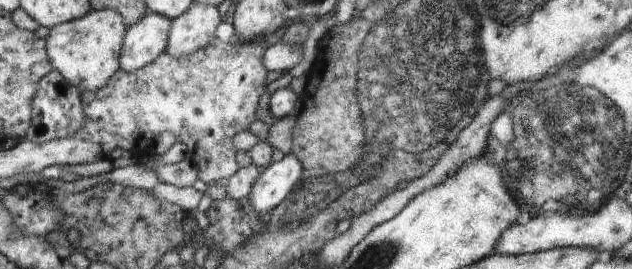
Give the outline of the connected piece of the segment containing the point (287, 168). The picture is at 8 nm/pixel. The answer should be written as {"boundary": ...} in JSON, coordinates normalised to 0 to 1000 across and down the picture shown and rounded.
{"boundary":[[[465,569],[432,599],[413,632],[399,710],[391,725],[402,781],[411,796],[432,781],[443,762],[462,710],[478,651],[478,606]]]}

